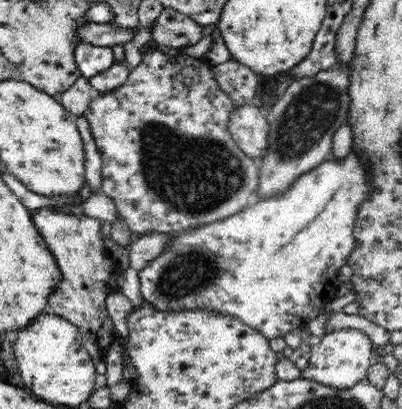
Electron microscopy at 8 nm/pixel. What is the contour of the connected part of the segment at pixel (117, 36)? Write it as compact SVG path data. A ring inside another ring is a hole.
M90 22L79 29L81 42L89 43L93 46L113 48L115 45L124 45L133 39L135 29L123 29L122 27L113 27L110 23Z

